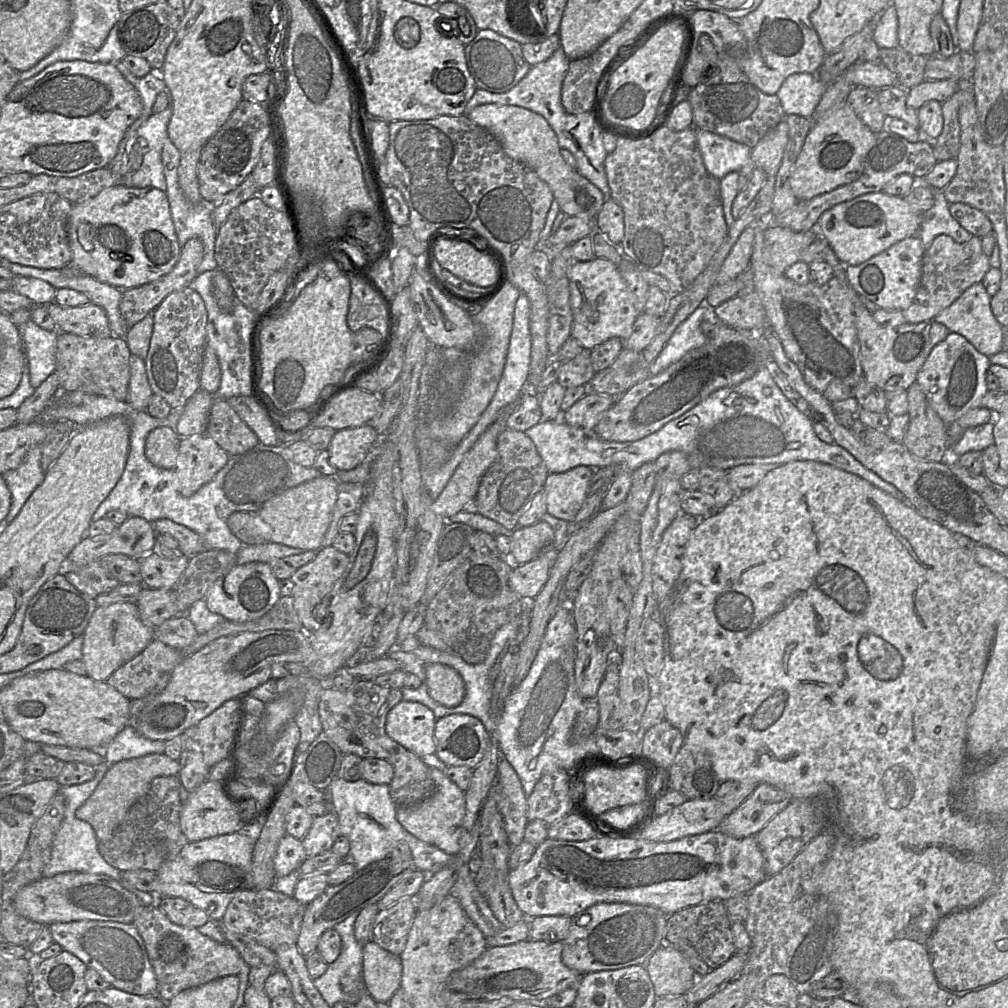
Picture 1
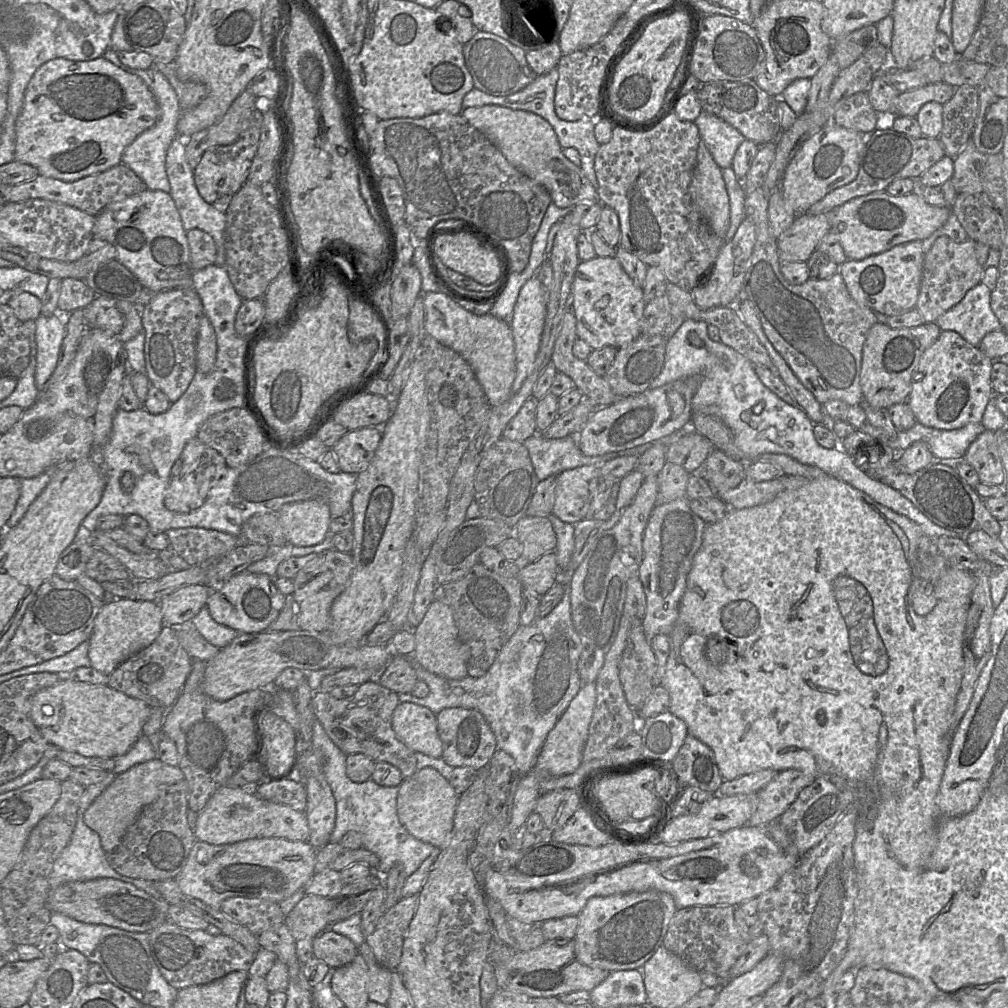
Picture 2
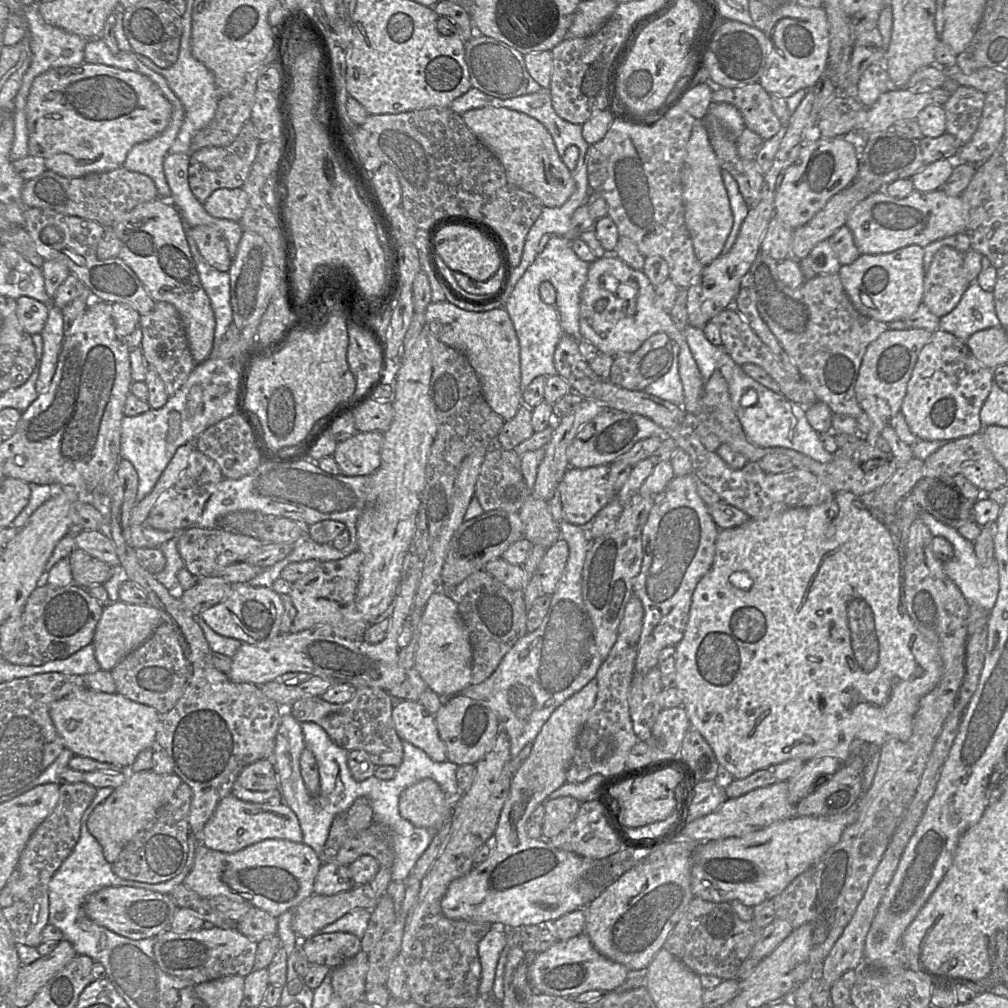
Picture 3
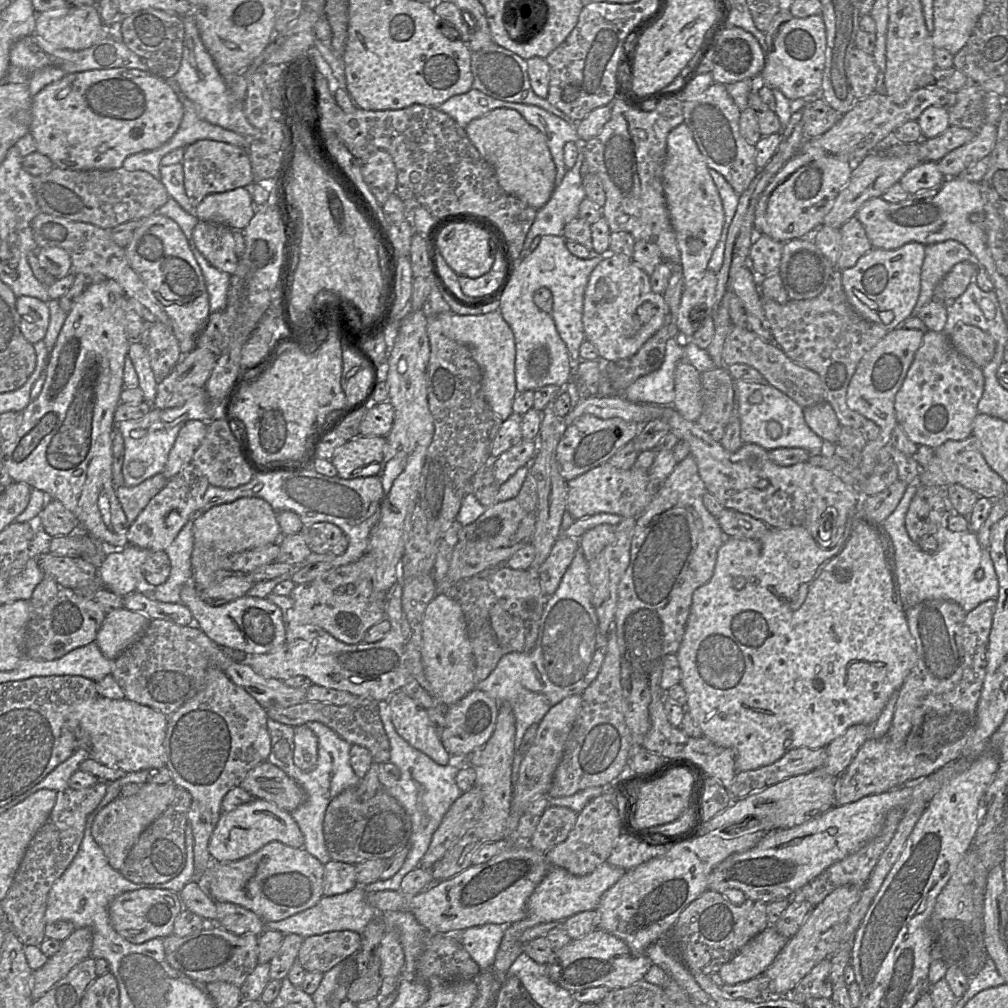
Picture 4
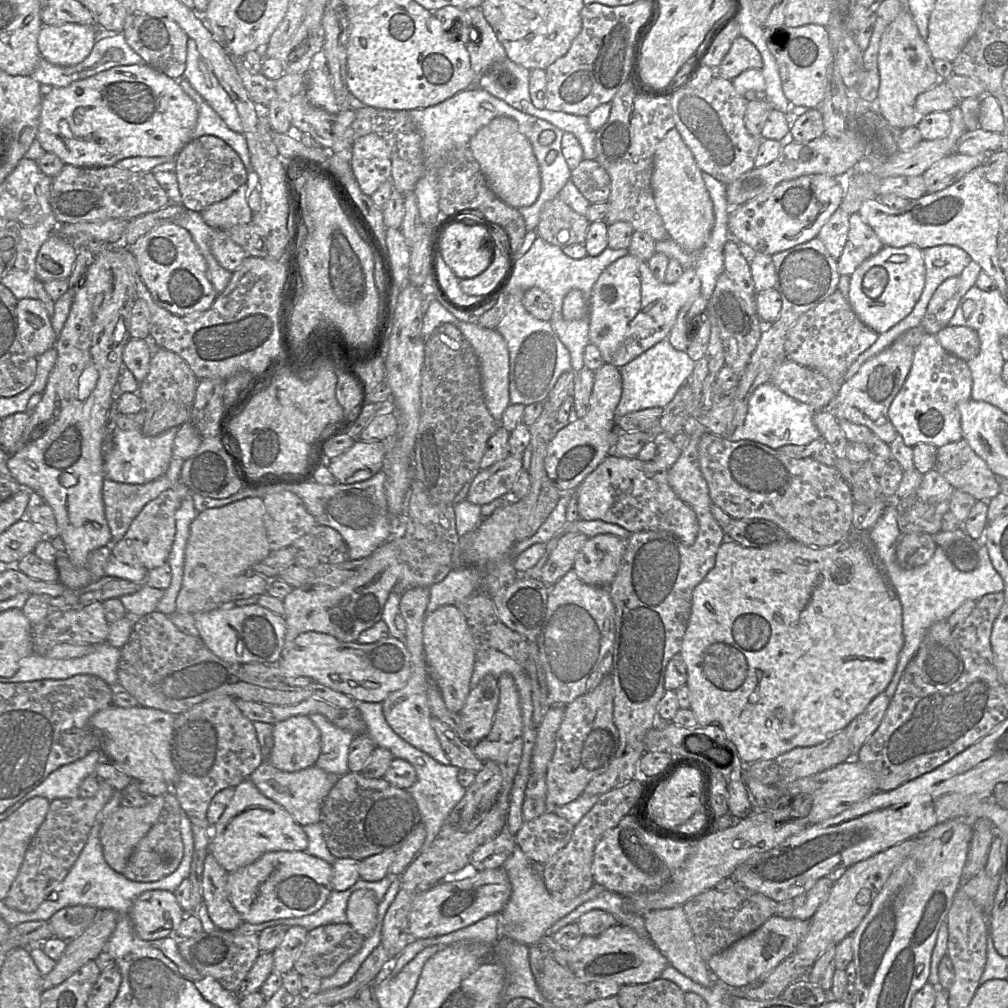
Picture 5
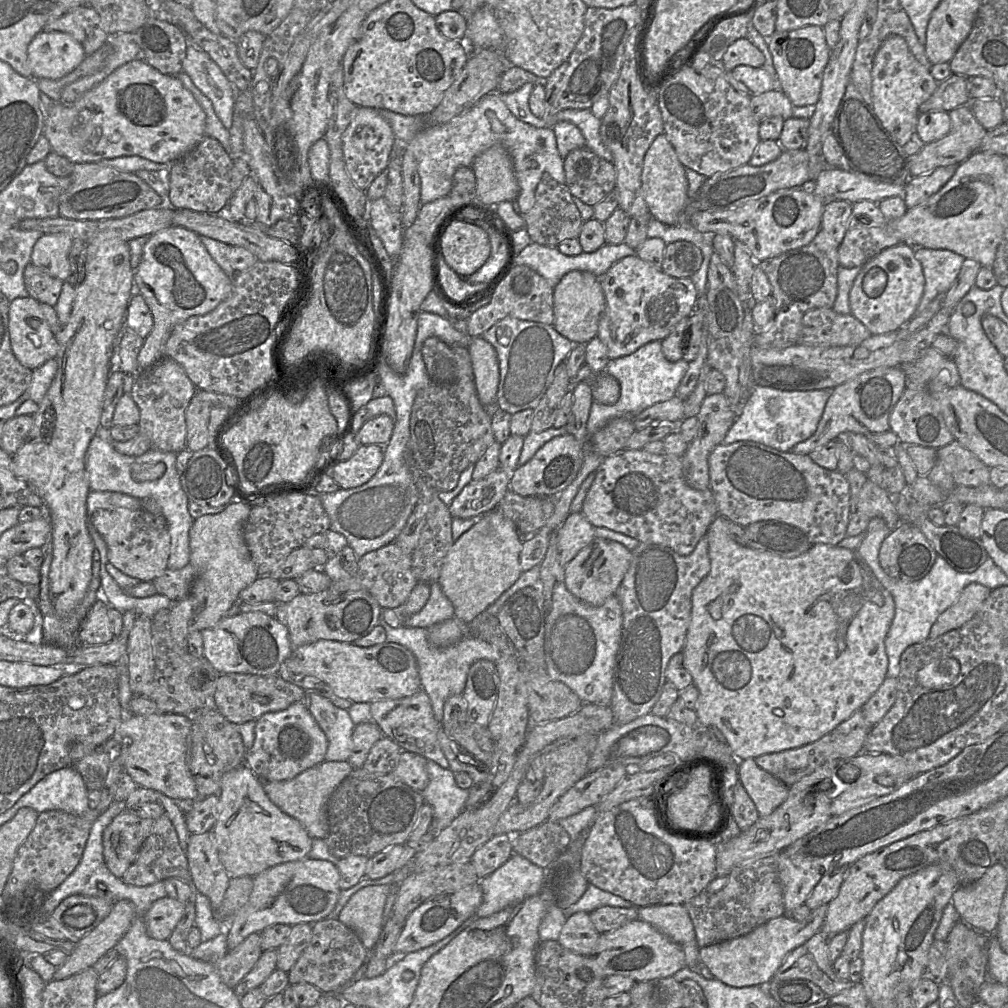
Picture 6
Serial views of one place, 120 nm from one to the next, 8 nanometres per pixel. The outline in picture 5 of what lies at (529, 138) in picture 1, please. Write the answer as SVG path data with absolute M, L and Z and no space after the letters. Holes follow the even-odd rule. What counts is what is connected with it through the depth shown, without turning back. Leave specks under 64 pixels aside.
M494 118L470 139L469 148L489 188L498 198L513 208L534 204L541 191L540 168L530 141L519 131L514 119Z

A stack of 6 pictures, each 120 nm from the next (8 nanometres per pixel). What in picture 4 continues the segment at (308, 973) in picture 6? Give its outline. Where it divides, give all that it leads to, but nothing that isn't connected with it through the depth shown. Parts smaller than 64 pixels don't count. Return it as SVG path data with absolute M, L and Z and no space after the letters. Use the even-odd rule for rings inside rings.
M343 930L331 931L304 938L297 961L306 972L325 973L360 948L361 934Z

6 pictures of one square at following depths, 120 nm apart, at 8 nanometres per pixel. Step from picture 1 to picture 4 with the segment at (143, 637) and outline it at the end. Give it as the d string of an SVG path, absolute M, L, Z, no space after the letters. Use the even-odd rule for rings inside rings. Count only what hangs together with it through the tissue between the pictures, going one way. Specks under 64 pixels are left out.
M124 607L116 609L105 615L96 644L105 658L115 661L143 634L150 620Z

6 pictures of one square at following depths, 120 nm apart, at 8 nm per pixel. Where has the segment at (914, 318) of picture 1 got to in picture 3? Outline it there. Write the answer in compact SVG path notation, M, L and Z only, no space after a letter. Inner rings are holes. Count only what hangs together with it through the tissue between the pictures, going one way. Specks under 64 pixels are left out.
M943 246L933 256L924 277L923 303L938 318L950 313L970 283L963 269L963 255Z

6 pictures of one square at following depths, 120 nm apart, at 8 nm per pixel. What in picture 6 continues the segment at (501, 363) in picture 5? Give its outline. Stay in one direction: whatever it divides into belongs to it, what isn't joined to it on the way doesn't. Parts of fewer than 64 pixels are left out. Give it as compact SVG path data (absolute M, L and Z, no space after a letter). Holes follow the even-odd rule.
M481 336L471 338L468 350L478 398L484 407L494 405L499 385L496 350Z

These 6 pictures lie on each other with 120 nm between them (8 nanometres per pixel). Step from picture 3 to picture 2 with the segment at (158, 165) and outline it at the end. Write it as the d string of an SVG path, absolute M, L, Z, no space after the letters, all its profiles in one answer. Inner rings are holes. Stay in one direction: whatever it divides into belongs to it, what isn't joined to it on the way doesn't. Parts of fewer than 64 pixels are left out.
M127 66L127 70L131 74L139 76L152 92L159 106L159 117L151 128L137 136L125 148L122 154L121 164L129 167L145 183L148 189L170 193L170 182L166 173L166 155L172 141L178 135L176 126L180 117L180 104L175 90L166 77L155 67L151 68L136 70L130 69Z

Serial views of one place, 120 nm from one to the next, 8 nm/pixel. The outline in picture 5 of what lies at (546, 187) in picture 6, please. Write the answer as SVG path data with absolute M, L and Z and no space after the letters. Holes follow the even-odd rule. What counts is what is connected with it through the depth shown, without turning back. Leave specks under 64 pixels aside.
M555 197L543 205L535 232L546 242L563 248L584 244L590 223L585 216Z

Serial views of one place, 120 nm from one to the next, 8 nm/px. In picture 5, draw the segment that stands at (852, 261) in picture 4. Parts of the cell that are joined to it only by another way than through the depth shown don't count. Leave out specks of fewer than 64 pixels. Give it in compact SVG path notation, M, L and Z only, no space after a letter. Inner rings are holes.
M858 213L849 216L846 243L836 260L840 275L851 275L865 260L878 253L884 245Z

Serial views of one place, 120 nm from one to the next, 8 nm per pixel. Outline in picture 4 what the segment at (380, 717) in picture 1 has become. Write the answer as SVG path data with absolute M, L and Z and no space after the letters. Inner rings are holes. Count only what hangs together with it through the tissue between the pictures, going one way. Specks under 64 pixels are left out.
M355 697L352 702L337 706L324 702L303 702L286 708L272 708L266 710L268 718L279 723L297 727L308 722L320 722L351 745L365 747L371 753L374 762L384 764L390 762L390 743L380 718L378 701Z

